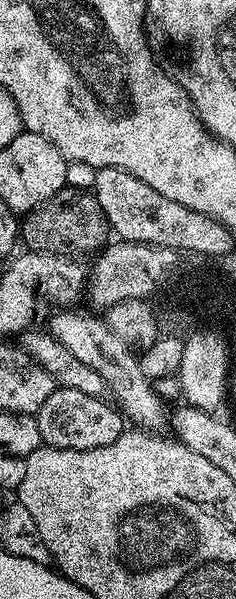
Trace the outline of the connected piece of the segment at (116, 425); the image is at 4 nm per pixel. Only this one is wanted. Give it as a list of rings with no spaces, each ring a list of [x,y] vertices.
[[[54,386],[51,397],[43,401],[36,413],[42,444],[60,451],[99,449],[103,445],[111,445],[111,441],[121,436],[123,415],[112,402],[105,401],[100,395],[88,395],[79,393],[79,389]]]

